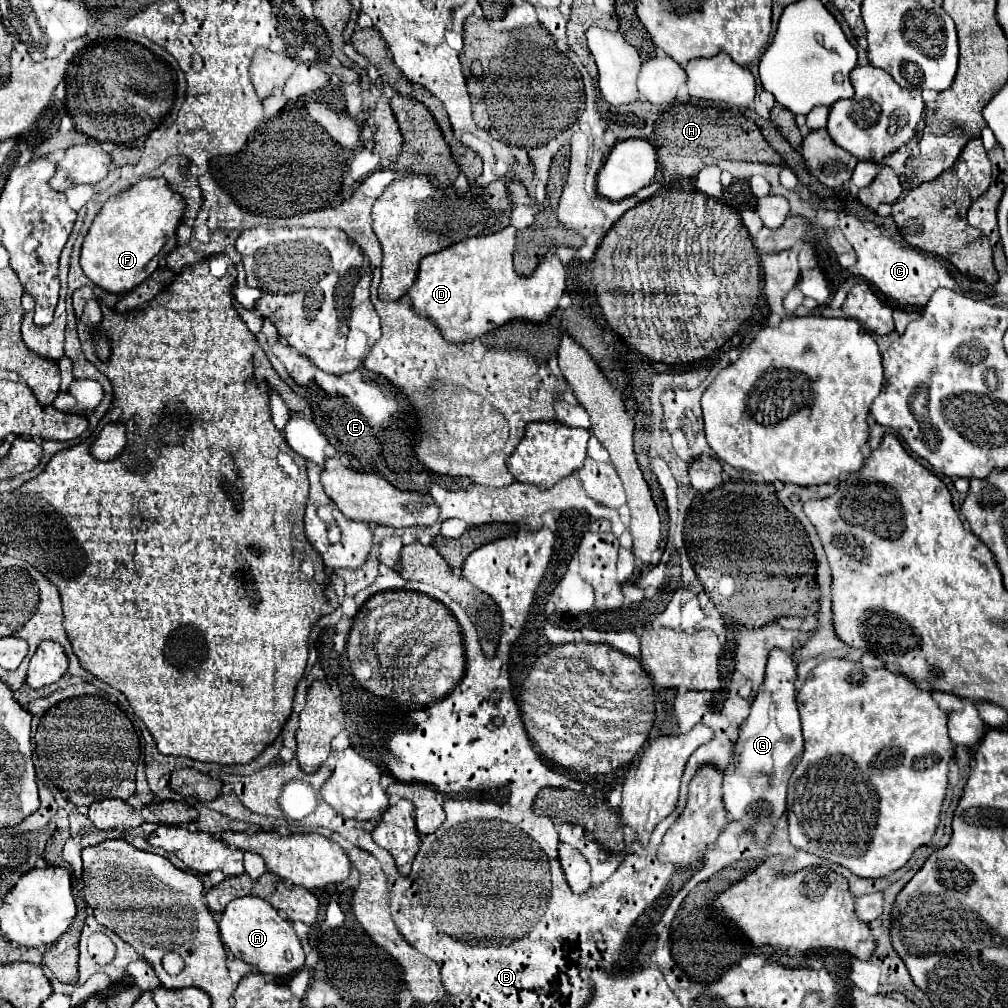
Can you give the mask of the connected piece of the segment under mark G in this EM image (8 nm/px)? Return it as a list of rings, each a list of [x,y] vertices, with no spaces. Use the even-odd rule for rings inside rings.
[[[780,648],[770,650],[764,684],[752,702],[750,716],[740,726],[740,736],[738,736],[736,748],[734,748],[734,772],[728,772],[724,776],[724,806],[732,820],[742,822],[756,834],[758,844],[766,844],[768,834],[772,834],[778,818],[784,814],[786,786],[788,786],[788,780],[790,780],[796,764],[800,762],[803,755],[804,741],[801,720],[798,718],[798,710],[796,710],[796,686],[794,686],[796,676],[798,676],[798,672],[796,672],[796,664],[792,662],[792,654],[788,654]]]

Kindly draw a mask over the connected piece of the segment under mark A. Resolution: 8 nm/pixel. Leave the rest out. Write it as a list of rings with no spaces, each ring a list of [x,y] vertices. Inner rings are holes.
[[[244,896],[232,900],[218,922],[220,938],[230,948],[230,952],[256,966],[260,974],[274,974],[274,976],[290,976],[304,966],[304,952],[296,932],[292,930],[292,922],[284,920],[266,900],[256,896]]]

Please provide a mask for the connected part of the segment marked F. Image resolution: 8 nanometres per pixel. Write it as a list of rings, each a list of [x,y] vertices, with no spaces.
[[[144,178],[128,190],[110,196],[96,214],[82,244],[80,266],[84,274],[110,294],[132,290],[148,278],[148,264],[174,248],[174,232],[182,212],[184,200],[170,190],[164,178]]]

